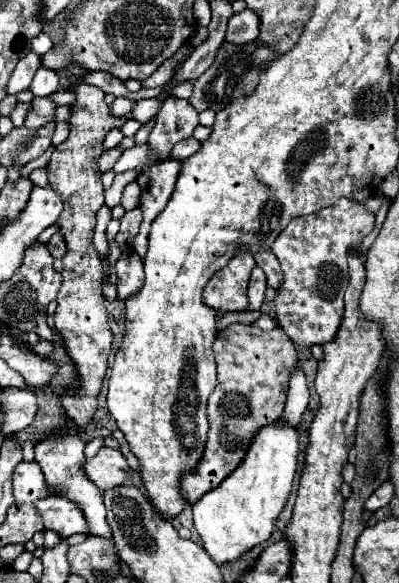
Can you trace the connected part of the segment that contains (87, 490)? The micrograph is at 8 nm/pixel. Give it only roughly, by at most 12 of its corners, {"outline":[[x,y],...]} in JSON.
{"outline":[[65,431],[35,445],[51,487],[83,509],[89,533],[111,537],[103,495],[81,471],[85,443]]}

